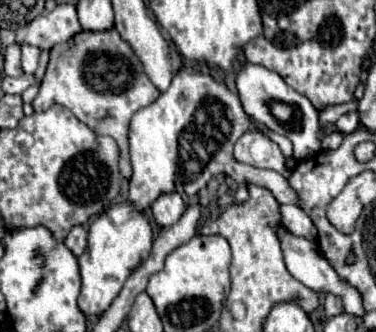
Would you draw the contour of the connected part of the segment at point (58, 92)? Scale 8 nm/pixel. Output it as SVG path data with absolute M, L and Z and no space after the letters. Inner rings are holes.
M116 29L108 31L80 31L70 41L50 49L46 75L40 91L32 101L34 111L46 111L54 103L68 107L82 123L98 135L110 135L120 147L120 173L130 179L132 167L128 157L128 125L132 115L156 101L160 91L150 83L140 59L134 55Z

